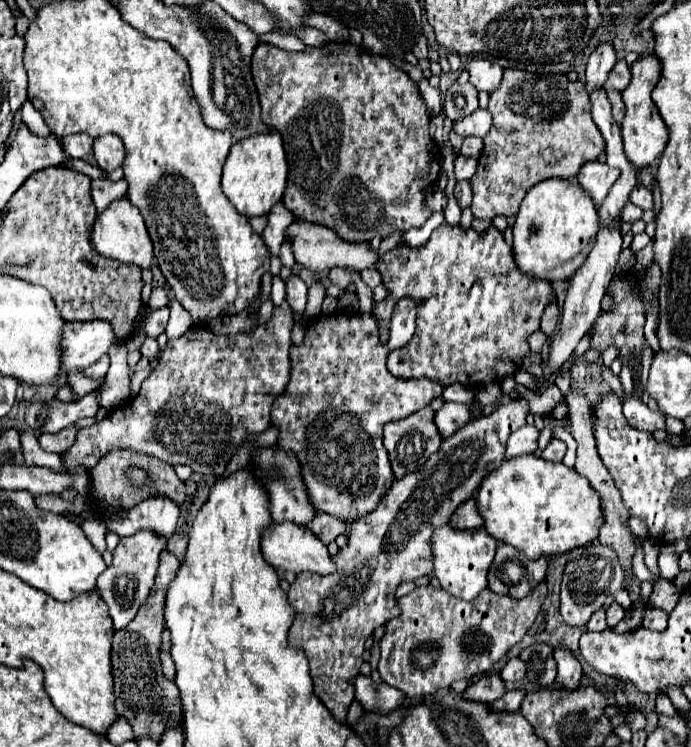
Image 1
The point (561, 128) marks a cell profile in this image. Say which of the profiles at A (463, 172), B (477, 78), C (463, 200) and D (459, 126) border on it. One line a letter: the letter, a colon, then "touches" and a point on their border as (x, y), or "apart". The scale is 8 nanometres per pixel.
A: touches (475, 169)
B: touches (500, 83)
C: touches (471, 192)
D: touches (490, 124)

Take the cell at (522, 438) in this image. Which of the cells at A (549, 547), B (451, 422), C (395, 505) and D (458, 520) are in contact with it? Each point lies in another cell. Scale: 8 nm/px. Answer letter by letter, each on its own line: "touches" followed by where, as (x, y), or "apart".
A: touches (519, 455)
B: apart
C: touches (508, 438)
D: apart

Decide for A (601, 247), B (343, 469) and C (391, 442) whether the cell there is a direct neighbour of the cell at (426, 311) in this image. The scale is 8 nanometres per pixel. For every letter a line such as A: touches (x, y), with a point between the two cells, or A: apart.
A: touches (524, 358)
B: touches (409, 378)
C: apart

